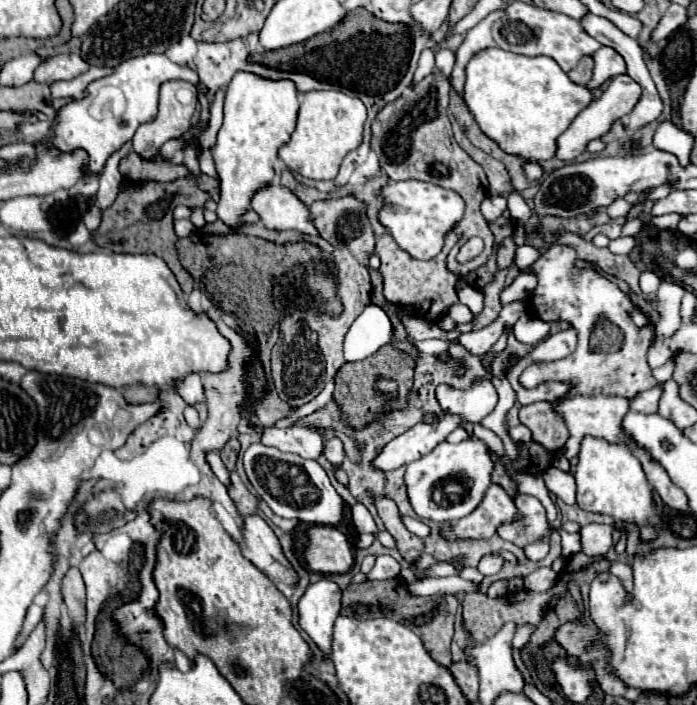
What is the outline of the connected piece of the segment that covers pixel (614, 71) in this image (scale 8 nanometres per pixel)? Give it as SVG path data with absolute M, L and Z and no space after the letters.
M600 46L594 54L596 66L594 66L594 78L588 82L588 88L596 88L600 86L606 78L610 76L618 76L622 72L626 72L626 62L624 58L610 46Z

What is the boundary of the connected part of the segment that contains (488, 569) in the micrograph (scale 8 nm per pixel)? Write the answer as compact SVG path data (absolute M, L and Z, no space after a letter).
M486 554L480 564L478 564L478 570L484 574L484 576L492 576L496 572L500 572L500 568L504 566L504 558L500 554Z

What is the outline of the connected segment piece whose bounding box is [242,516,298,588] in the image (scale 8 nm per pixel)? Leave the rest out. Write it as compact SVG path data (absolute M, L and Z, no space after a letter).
M246 516L246 524L242 530L244 536L244 556L262 570L268 578L282 582L286 588L298 584L298 574L290 560L284 556L278 538L272 528L260 516Z

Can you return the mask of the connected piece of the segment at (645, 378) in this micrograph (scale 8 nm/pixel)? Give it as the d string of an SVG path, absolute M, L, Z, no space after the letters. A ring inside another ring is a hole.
M552 246L546 254L540 256L530 268L538 274L538 286L532 294L532 314L550 322L550 320L568 320L578 332L578 346L572 356L551 363L540 363L526 368L520 376L522 386L532 388L542 380L556 380L568 388L568 398L572 396L622 396L634 400L640 392L656 388L658 382L652 376L652 368L646 362L646 352L654 338L652 322L632 304L632 300L618 290L608 278L598 274L594 268L578 270L574 268L576 252L570 246ZM600 320L616 324L624 332L624 344L618 352L606 354L594 352L590 348L590 334Z

